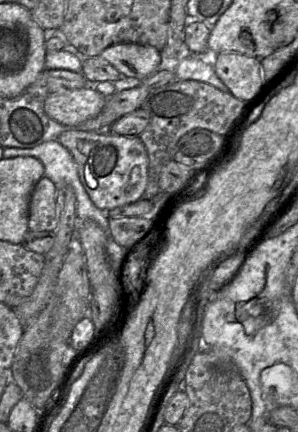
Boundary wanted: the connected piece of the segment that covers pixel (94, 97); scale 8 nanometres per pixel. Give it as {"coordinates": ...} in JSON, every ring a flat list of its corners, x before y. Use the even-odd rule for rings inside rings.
{"coordinates":[[88,87,49,94,44,102,44,110,51,119,69,127,77,127,95,118,105,103,105,96]]}

